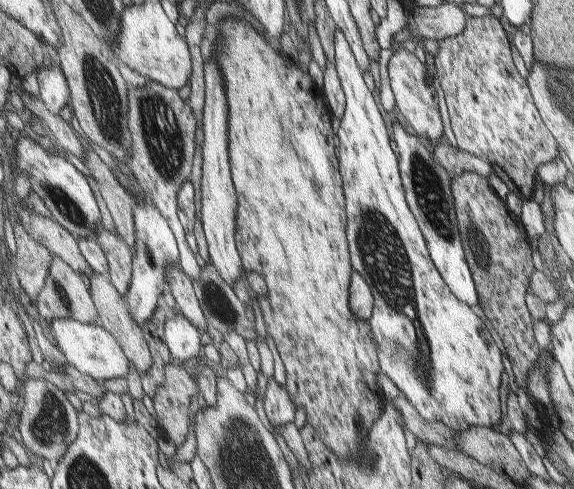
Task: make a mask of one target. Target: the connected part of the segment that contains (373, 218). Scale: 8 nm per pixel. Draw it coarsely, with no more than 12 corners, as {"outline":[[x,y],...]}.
{"outline":[[344,34],[350,262],[382,373],[428,422],[500,420],[494,340],[448,290]]}

